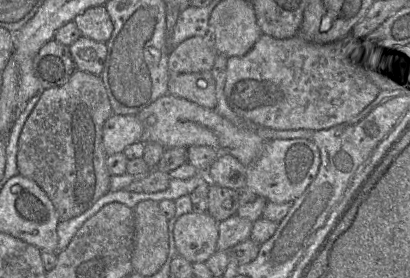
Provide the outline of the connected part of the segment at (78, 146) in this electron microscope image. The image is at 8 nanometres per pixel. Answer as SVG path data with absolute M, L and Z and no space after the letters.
M75 70L64 85L42 91L38 103L22 128L18 142L18 172L35 181L46 192L60 221L79 216L109 192L111 175L106 164L108 155L103 146L102 135L104 123L111 115L111 104L100 75Z

